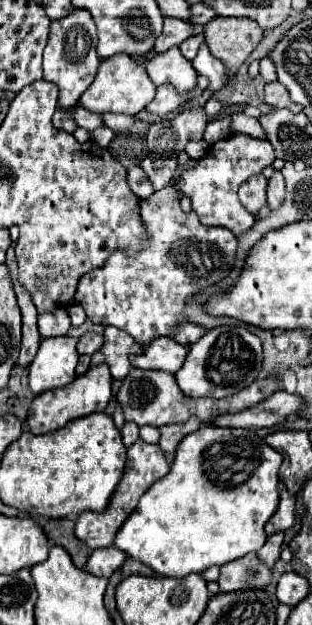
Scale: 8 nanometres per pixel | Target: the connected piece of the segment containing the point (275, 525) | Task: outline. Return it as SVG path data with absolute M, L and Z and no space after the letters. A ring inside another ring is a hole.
M287 491L281 493L281 503L279 503L279 509L277 513L267 521L267 535L273 535L273 533L279 533L279 531L287 531L295 525L295 497L289 495Z

